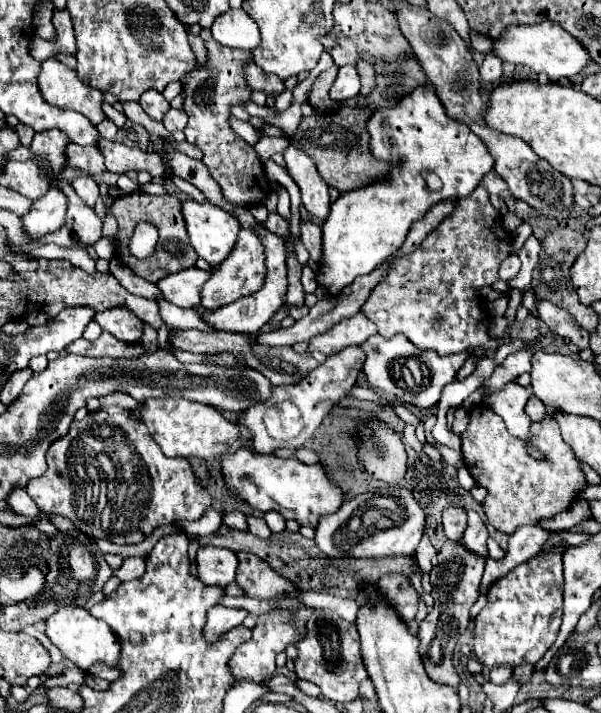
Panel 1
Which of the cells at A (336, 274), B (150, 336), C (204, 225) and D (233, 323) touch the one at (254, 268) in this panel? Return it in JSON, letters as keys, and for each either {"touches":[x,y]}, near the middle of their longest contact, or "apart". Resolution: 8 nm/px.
{"A":"apart","B":"apart","C":{"touches":[230,252]},"D":{"touches":[264,278]}}

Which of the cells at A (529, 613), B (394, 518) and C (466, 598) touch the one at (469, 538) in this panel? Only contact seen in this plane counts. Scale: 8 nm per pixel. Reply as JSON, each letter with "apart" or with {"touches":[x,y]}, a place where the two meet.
{"A":"apart","B":"apart","C":{"touches":[471,549]}}

